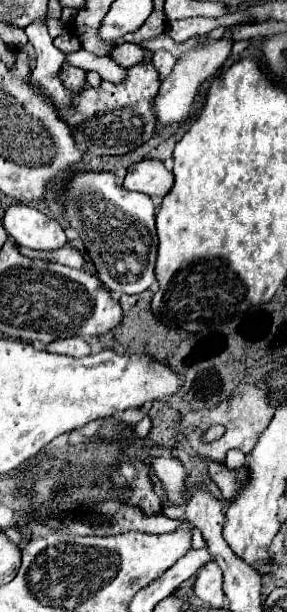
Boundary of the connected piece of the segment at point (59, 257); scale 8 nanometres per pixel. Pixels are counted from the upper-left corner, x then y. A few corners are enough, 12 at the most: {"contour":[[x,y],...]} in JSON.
{"contour":[[65,245],[55,251],[21,247],[25,257],[83,269],[83,255]]}

